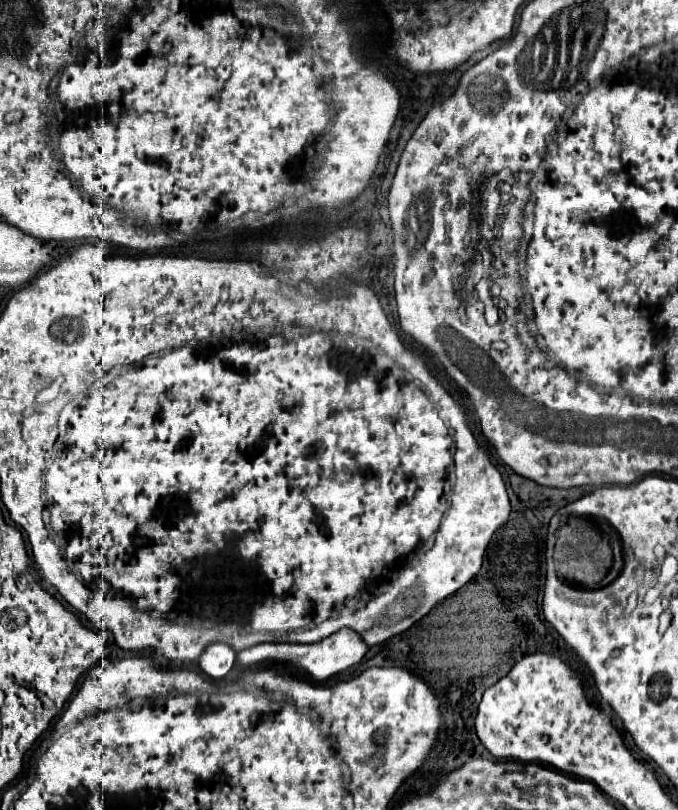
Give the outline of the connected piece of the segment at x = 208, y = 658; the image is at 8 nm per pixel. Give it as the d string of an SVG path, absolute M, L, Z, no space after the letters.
M214 643L202 651L198 663L206 675L210 675L212 679L222 679L232 669L234 659L236 659L236 651L230 645Z

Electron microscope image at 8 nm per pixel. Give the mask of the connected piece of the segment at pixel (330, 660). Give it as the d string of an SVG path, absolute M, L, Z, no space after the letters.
M340 629L338 633L326 637L326 641L318 641L314 645L298 645L298 643L262 643L262 645L252 645L250 649L244 649L238 653L238 663L242 667L252 667L262 661L276 661L276 663L290 663L294 667L302 667L308 671L314 679L324 681L352 665L356 665L368 651L368 645L354 633L352 629Z

